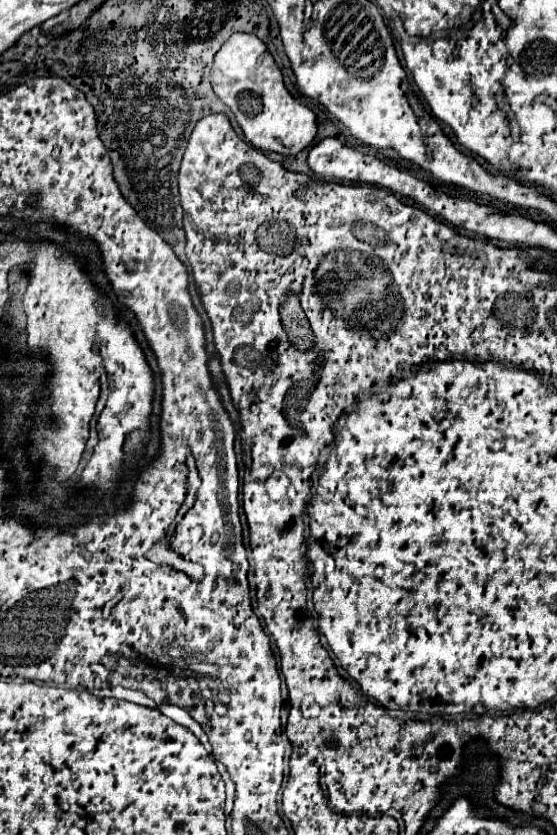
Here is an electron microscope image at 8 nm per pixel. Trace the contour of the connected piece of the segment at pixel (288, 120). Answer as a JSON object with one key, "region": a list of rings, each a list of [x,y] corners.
{"region":[[[233,33],[223,43],[211,67],[211,85],[217,97],[233,111],[247,141],[255,149],[297,155],[317,135],[315,113],[285,89],[281,69],[257,35]]]}

